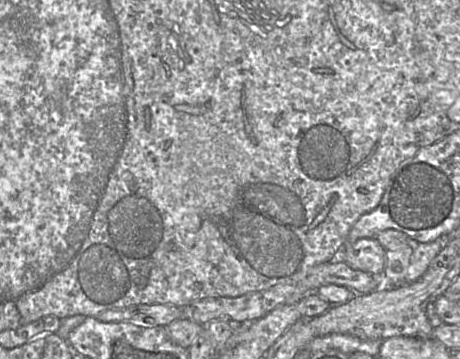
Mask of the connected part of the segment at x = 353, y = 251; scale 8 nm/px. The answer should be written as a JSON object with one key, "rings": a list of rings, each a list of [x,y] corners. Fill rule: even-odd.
{"rings":[[[375,237],[360,238],[344,246],[339,258],[352,269],[381,276],[385,268],[386,250]]]}

